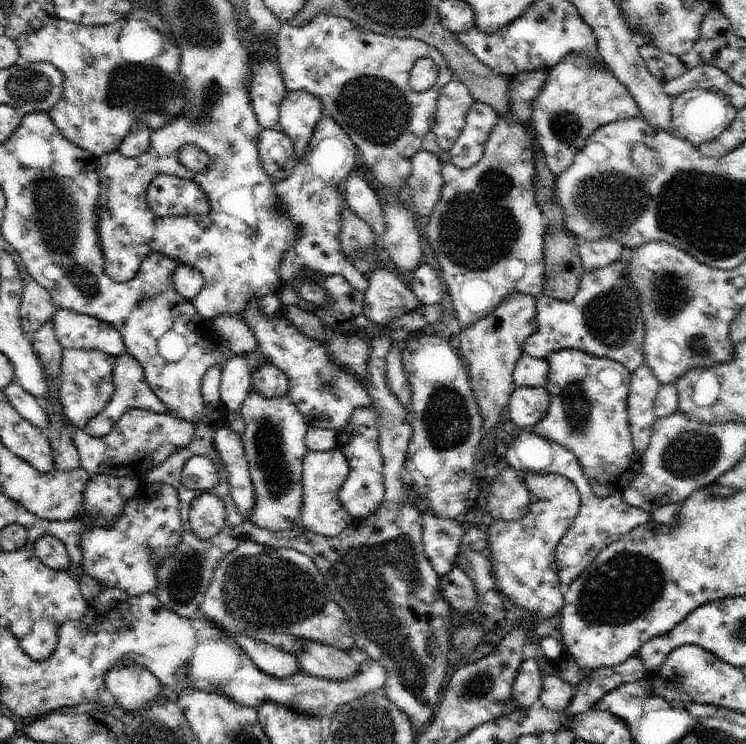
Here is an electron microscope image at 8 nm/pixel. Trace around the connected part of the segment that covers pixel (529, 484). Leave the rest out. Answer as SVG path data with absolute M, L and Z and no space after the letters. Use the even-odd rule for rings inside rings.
M523 474L524 484L530 492L530 506L524 518L514 521L496 520L491 523L488 530L488 540L491 548L492 578L496 582L496 588L500 591L493 591L496 597L507 597L510 603L514 602L516 606L524 608L532 616L540 618L550 618L557 615L564 602L564 593L567 587L560 582L558 570L555 562L555 550L558 542L578 514L582 504L580 493L573 482L570 482L566 476L559 474Z

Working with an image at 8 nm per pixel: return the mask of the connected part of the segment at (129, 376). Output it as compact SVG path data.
M126 353L116 357L113 382L115 384L115 394L112 400L106 405L102 413L97 414L84 427L84 432L91 437L106 436L112 430L114 424L118 422L120 416L130 408L140 408L155 413L168 413L166 405L149 389L149 384L146 382L142 366L130 354Z

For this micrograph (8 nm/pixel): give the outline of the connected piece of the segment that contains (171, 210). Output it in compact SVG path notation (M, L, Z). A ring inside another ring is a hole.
M156 173L145 197L152 212L160 217L196 217L210 212L204 190L196 182L182 180L178 176Z

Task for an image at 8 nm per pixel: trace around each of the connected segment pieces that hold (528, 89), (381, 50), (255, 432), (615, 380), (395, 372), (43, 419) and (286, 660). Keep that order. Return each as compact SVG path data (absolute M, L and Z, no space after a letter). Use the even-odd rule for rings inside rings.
M548 70L522 72L509 79L508 96L510 112L499 116L486 142L483 157L468 169L458 168L452 161L442 163L444 186L440 200L434 206L430 218L422 224L438 264L442 267L442 280L448 286L446 294L450 295L451 304L461 330L488 318L510 294L524 294L539 298L544 290L546 278L544 262L544 236L546 222L536 202L534 178L536 178L536 160L534 160L535 133L531 129L532 102L540 96L542 86L546 84Z
M314 16L306 26L291 27L283 23L278 30L277 44L278 65L287 92L309 92L322 101L324 116L336 120L338 126L350 136L359 151L359 164L368 172L370 184L376 188L378 196L384 200L381 204L386 218L386 234L380 245L387 250L386 256L394 262L400 276L398 278L412 288L412 274L423 263L424 252L421 250L420 233L414 214L398 200L402 186L412 172L412 158L422 150L424 136L432 130L436 122L436 102L440 90L454 80L453 70L448 66L444 55L433 46L415 38L390 37L363 29L348 18L332 16ZM431 57L437 64L437 79L432 88L424 92L414 92L410 88L411 70L417 60Z
M250 390L239 413L245 422L242 442L254 484L254 508L249 521L260 528L276 532L299 529L298 518L302 514L303 501L302 465L309 451L304 444L309 426L302 412L292 402L288 402L285 396L266 400L260 392Z
M564 348L560 352L554 352L547 362L550 366L548 382L545 386L550 394L548 412L530 432L570 450L578 458L586 478L590 481L590 488L598 498L622 495L623 491L630 486L632 479L642 470L643 465L633 446L627 413L627 398L632 373L619 362L614 362L609 358L598 358L574 349Z
M401 345L393 346L386 354L386 378L394 396L400 400L403 408L410 405L413 388L404 372L404 356Z
M12 381L3 391L12 406L18 411L18 414L22 418L26 418L28 422L31 422L32 426L36 426L42 432L50 426L50 418L46 416L41 401L26 392L20 384Z
M231 634L231 637L246 652L248 658L264 674L272 678L285 679L303 672L302 666L298 664L298 658L285 650L244 634Z

